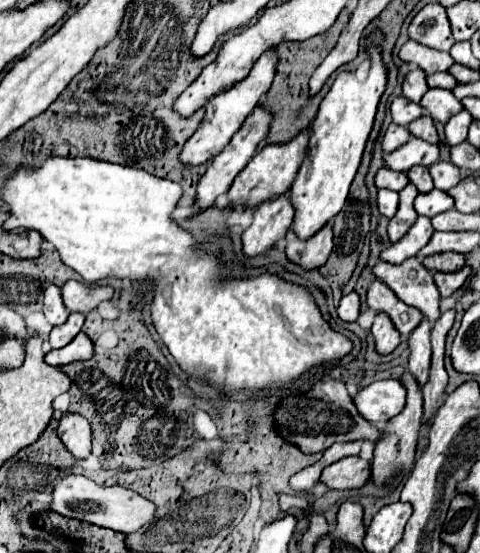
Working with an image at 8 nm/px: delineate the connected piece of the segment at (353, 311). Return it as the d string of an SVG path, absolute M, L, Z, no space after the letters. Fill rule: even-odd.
M349 293L341 299L339 307L337 307L337 315L341 321L355 321L359 317L359 295L357 293Z

